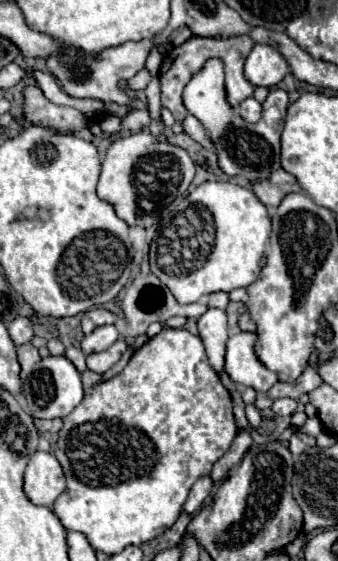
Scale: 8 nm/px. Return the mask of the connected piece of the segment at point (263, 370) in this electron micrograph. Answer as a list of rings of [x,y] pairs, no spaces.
[[[234,332],[226,346],[226,372],[240,384],[250,386],[256,392],[266,392],[274,382],[278,382],[276,372],[268,370],[256,356],[256,334],[254,332]]]

